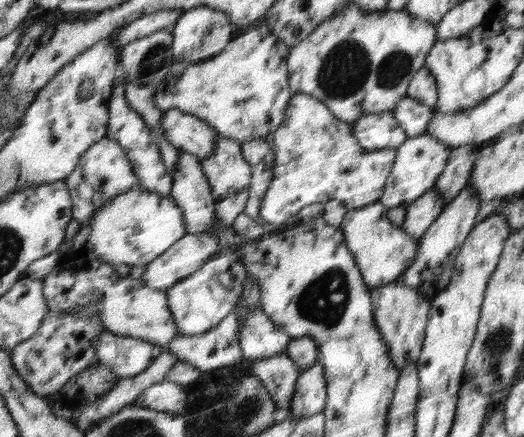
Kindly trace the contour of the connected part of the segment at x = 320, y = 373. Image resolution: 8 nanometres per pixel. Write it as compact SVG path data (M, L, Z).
M315 364L300 374L296 385L289 416L292 419L306 419L322 414L327 404L327 379L322 365Z

